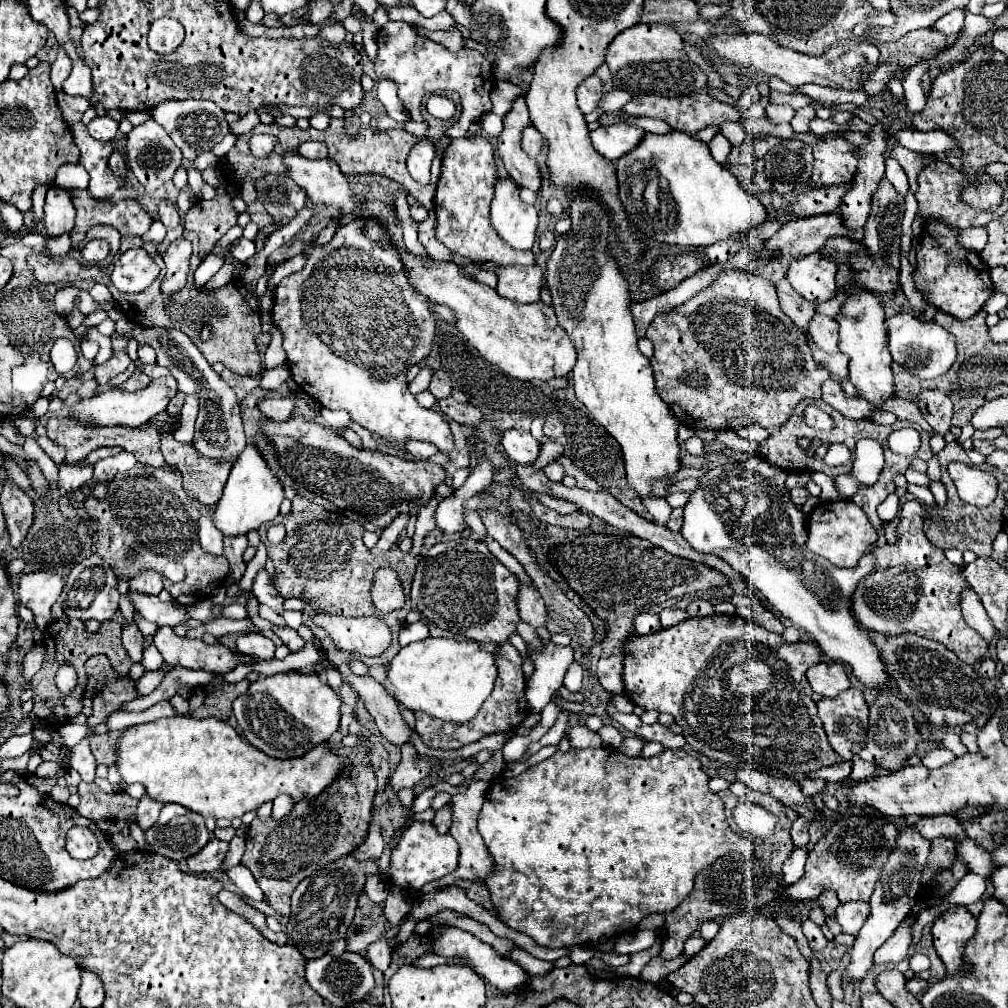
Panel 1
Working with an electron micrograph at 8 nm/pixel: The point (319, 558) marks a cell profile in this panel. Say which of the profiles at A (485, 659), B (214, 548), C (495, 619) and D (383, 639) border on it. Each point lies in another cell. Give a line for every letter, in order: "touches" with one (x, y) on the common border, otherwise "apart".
A: touches (393, 656)
B: apart
C: touches (412, 581)
D: touches (352, 616)

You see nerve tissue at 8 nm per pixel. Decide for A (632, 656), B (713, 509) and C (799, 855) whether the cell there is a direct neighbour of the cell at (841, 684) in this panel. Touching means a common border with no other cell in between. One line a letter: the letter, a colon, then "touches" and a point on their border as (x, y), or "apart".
A: touches (808, 679)
B: touches (838, 660)
C: apart

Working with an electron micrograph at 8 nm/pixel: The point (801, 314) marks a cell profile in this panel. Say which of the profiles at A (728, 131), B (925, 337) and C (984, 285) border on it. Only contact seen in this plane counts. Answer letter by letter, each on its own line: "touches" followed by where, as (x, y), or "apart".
A: apart
B: apart
C: apart

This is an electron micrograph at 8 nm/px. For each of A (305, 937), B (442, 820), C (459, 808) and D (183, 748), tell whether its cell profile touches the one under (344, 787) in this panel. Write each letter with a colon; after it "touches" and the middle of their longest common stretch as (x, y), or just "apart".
A: touches (294, 890)
B: apart
C: apart
D: touches (332, 781)

